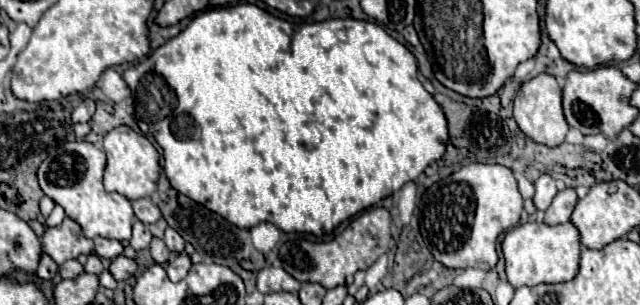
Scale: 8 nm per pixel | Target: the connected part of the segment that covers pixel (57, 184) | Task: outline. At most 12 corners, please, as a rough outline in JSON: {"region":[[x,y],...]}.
{"region":[[64,142],[36,176],[86,238],[128,240],[134,210],[106,192],[106,154]]}

